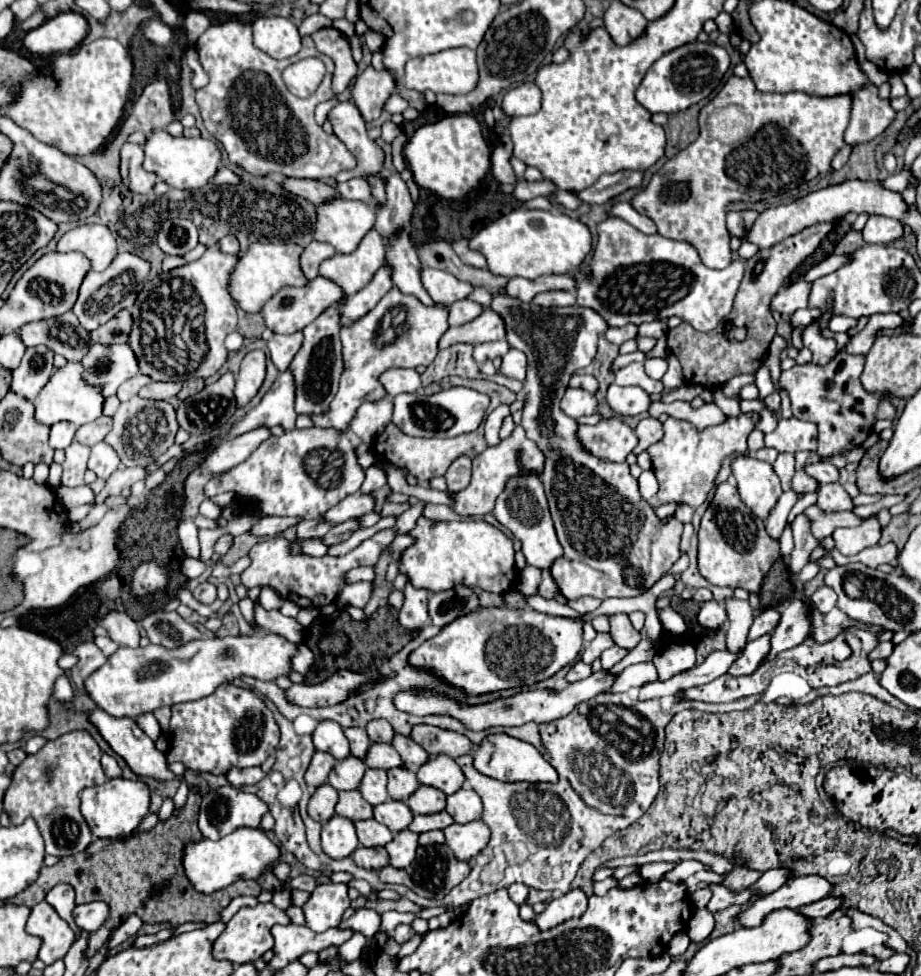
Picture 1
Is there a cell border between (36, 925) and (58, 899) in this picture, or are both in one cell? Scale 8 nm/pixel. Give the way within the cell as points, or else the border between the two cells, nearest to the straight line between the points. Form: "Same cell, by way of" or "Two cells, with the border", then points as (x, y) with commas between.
Two cells, with the border (45, 900), (57, 911), (59, 917), (69, 922), (72, 929)

